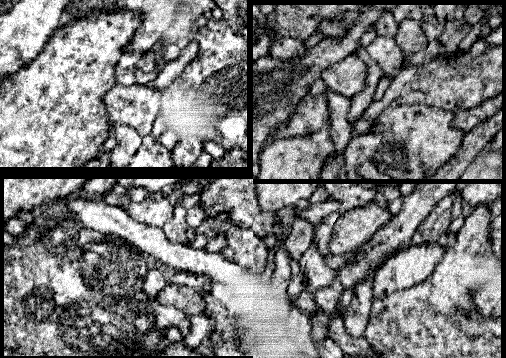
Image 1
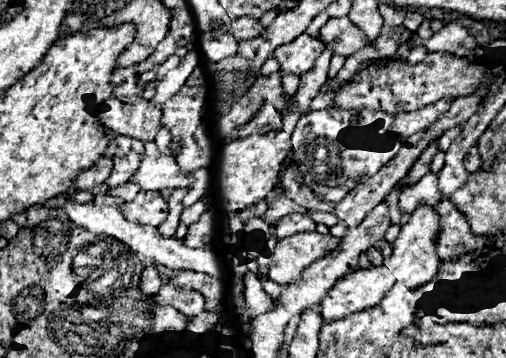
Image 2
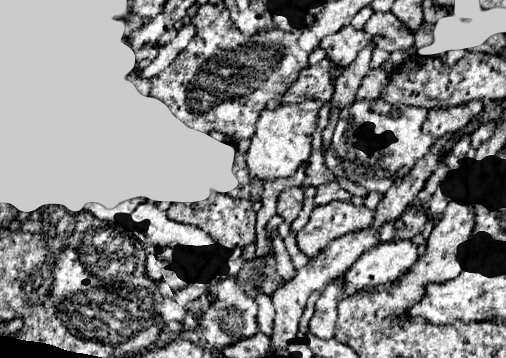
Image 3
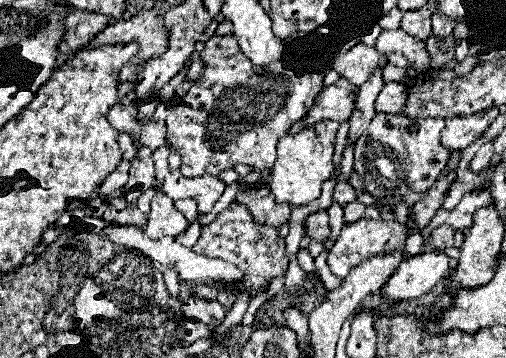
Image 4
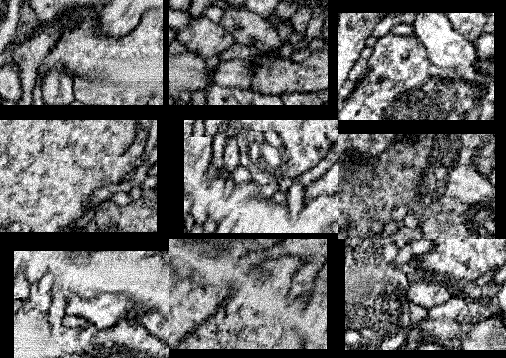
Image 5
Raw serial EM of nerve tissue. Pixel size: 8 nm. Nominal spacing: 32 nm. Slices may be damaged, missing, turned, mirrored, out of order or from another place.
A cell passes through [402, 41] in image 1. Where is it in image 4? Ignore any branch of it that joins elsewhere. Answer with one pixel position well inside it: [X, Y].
[417, 23]

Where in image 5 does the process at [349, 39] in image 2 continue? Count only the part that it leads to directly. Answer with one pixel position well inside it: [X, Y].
[249, 29]

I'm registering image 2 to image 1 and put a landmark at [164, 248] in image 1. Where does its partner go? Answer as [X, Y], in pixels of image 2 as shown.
[157, 247]

